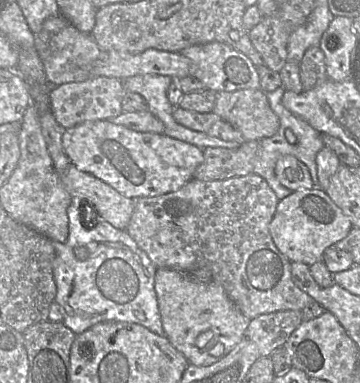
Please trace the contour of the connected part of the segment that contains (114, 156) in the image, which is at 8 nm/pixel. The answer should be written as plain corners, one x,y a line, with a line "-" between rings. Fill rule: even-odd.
109,120
81,123
66,129
62,136
63,149
78,170
102,180
121,195
136,200
175,192
193,179
197,167
203,162
203,149
193,144
171,138
164,133
137,132

